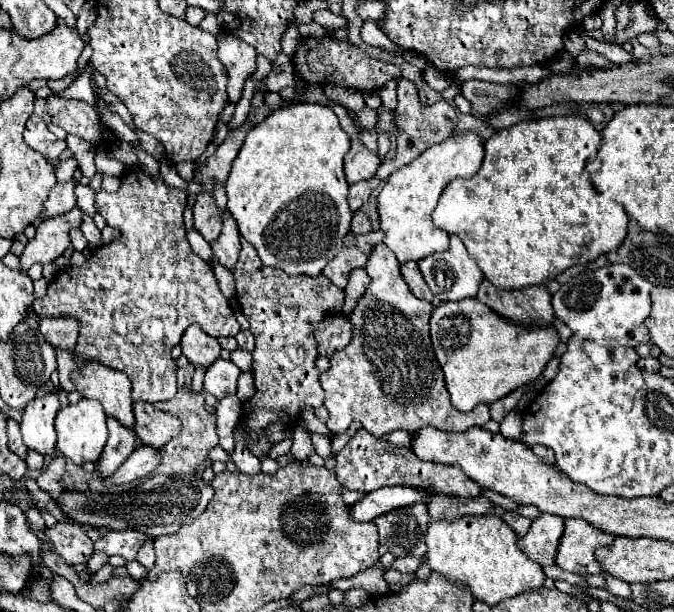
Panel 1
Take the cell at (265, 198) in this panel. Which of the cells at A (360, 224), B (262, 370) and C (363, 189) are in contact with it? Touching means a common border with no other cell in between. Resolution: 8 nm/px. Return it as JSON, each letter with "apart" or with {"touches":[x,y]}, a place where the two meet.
{"A":{"touches":[349,222]},"B":{"touches":[275,267]},"C":{"touches":[347,200]}}

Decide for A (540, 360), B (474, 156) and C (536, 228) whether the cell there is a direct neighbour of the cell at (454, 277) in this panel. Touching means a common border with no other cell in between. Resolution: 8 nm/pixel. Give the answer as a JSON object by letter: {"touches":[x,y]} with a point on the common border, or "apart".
{"A":{"touches":[457,300]},"B":{"touches":[437,251]},"C":{"touches":[469,254]}}

